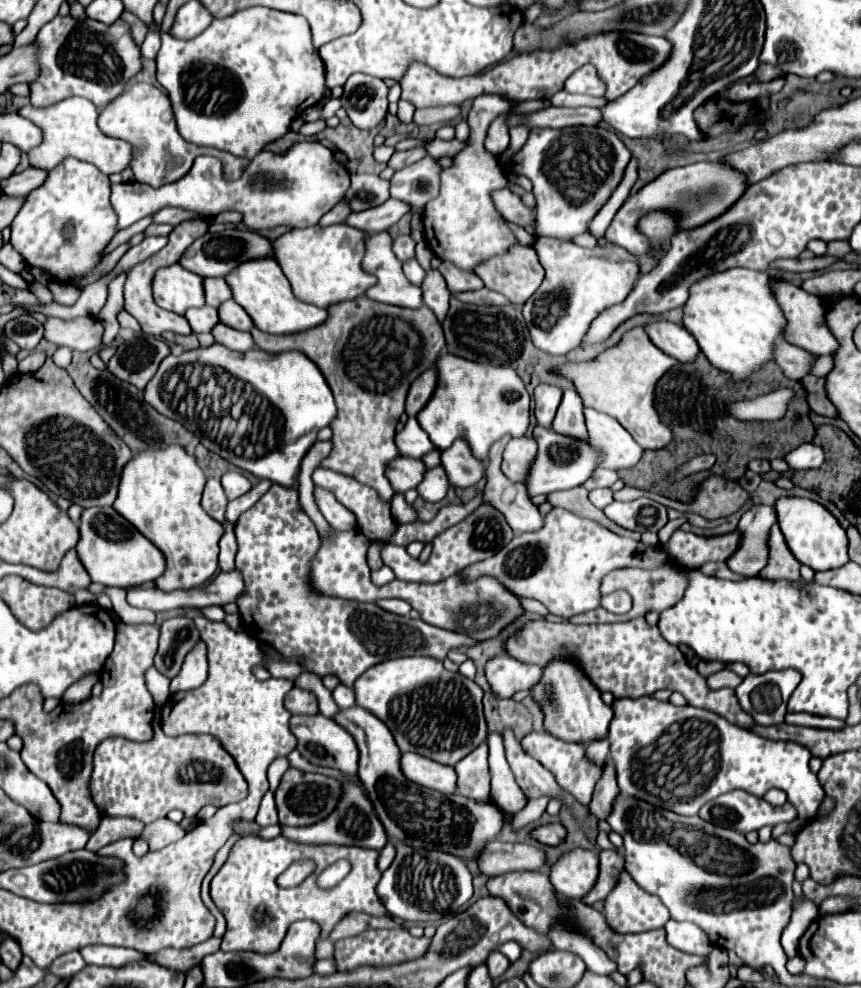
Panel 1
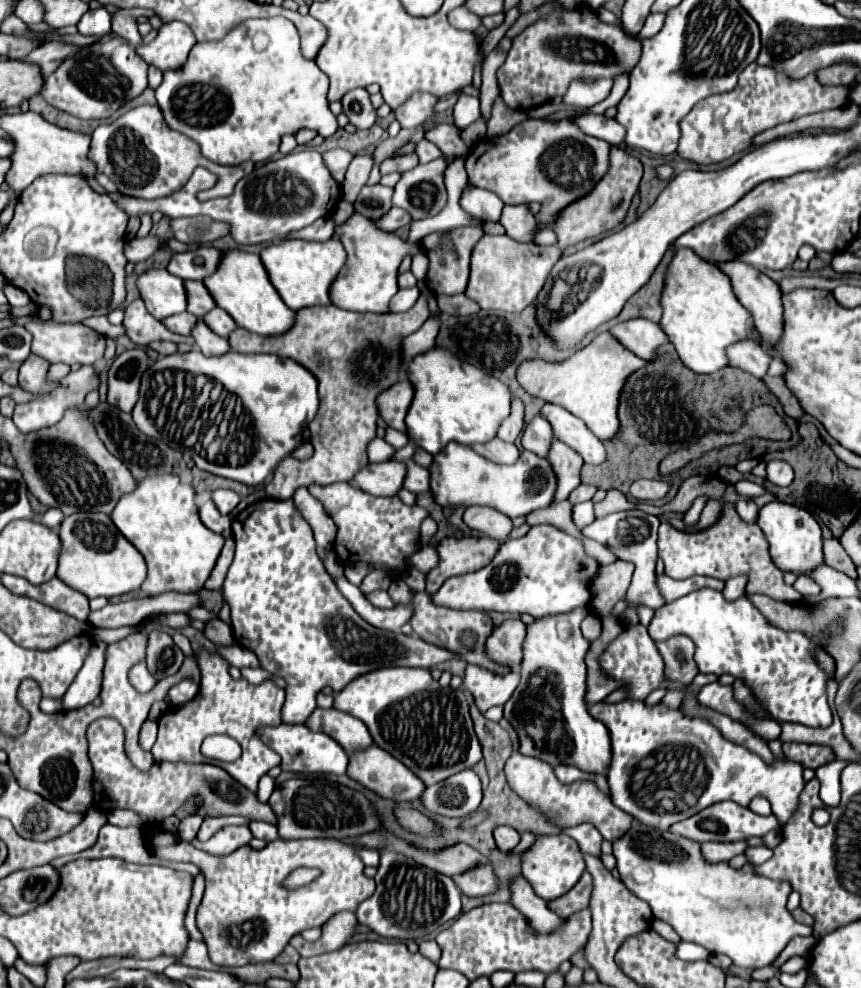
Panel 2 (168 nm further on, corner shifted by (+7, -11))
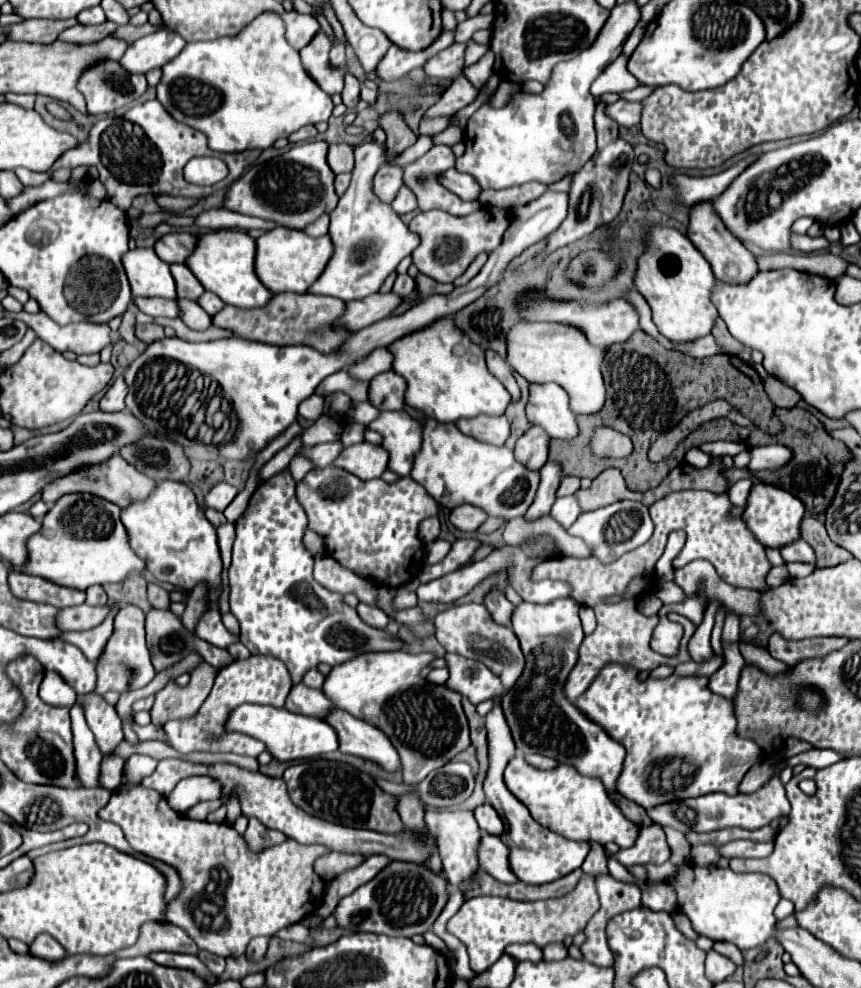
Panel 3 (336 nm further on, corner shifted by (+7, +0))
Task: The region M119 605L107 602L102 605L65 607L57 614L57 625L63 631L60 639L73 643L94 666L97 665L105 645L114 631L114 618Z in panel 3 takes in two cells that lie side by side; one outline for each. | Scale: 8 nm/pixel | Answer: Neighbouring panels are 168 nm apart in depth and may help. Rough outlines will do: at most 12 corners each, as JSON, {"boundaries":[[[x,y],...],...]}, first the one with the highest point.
{"boundaries":[[[115,603],[65,607],[57,614],[61,631],[101,625]],[[119,605],[101,625],[86,631],[65,631],[60,639],[76,645],[96,666],[113,634]]]}

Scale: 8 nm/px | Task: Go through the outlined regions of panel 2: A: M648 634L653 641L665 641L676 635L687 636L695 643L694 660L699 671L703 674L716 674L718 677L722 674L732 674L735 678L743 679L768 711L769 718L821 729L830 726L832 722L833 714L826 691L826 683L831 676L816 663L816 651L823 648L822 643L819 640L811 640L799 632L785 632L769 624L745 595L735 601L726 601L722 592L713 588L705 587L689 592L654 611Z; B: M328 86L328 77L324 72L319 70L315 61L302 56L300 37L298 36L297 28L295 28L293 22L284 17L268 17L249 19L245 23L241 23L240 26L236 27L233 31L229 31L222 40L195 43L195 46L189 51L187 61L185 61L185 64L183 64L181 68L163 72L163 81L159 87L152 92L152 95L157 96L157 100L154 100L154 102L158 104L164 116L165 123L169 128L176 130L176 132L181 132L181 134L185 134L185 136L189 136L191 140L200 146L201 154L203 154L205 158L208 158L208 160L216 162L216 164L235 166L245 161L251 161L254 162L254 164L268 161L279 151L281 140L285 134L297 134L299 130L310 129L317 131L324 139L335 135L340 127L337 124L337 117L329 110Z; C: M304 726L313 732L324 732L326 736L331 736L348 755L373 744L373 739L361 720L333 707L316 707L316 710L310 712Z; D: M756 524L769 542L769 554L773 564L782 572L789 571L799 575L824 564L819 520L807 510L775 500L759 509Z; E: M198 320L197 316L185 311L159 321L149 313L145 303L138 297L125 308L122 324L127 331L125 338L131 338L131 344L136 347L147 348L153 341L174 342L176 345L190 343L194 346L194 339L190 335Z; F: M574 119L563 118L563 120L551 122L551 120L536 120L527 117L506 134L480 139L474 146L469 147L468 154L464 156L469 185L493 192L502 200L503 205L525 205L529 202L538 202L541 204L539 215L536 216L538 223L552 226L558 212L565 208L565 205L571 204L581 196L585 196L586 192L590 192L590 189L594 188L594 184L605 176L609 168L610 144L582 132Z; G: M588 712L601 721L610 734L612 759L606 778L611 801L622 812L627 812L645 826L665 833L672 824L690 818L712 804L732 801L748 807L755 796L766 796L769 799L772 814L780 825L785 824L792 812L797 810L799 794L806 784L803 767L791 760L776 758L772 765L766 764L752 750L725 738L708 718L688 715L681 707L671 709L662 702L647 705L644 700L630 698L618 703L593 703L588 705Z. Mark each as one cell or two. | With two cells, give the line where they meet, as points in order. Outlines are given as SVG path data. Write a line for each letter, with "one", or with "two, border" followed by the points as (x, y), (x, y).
A: one
B: one
C: one
D: one
E: two, border (160, 320), (170, 331), (189, 336)
F: one
G: one

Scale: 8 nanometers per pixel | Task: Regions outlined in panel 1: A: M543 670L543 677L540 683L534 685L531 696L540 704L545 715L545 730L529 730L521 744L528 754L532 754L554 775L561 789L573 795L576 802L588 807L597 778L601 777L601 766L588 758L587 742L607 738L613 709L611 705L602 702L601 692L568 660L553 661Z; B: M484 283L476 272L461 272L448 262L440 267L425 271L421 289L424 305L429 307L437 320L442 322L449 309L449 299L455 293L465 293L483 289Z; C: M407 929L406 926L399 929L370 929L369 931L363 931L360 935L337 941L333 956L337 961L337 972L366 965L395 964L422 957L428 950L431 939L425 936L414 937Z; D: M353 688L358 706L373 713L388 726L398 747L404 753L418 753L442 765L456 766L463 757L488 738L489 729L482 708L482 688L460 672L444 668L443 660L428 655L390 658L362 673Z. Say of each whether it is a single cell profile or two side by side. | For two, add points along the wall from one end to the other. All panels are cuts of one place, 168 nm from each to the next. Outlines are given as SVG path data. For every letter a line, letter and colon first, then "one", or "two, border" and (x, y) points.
A: two, border (545, 730), (551, 731), (563, 740), (586, 742)
B: two, border (436, 270), (441, 274), (447, 289), (452, 294)
C: one
D: one

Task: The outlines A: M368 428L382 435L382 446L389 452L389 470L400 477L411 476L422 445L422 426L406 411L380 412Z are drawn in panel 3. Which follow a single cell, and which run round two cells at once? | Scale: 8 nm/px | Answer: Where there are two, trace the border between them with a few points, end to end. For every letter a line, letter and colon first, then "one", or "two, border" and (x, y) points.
A: one

